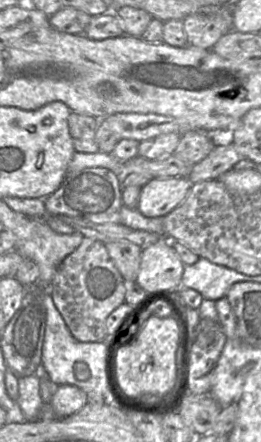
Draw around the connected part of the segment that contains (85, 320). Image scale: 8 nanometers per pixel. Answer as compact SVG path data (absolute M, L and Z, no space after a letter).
M84 237L80 245L60 263L49 288L56 308L73 337L80 342L104 341L107 317L125 302L124 278L105 243L89 237Z

